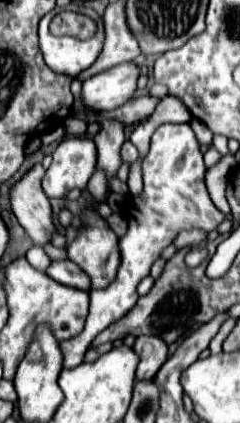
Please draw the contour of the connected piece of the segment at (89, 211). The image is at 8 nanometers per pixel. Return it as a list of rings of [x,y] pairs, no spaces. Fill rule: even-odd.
[[[87,199],[85,207],[79,213],[81,219],[81,231],[77,233],[77,237],[67,245],[67,257],[77,263],[91,279],[91,291],[93,289],[105,289],[117,275],[117,267],[119,267],[119,249],[117,249],[117,241],[119,237],[111,231],[111,227],[107,225],[107,221],[95,211],[95,201]]]

